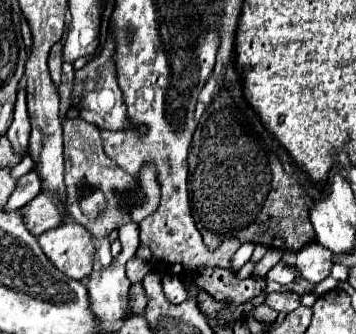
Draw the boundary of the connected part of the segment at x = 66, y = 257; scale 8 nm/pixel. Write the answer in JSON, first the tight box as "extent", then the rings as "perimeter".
{"extent":[39,222,97,280],"perimeter":[[[65,222],[59,228],[47,230],[39,236],[39,244],[47,258],[67,276],[81,280],[95,266],[97,240],[77,222]]]}

